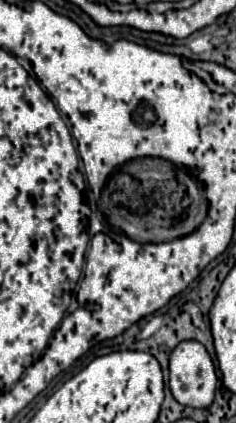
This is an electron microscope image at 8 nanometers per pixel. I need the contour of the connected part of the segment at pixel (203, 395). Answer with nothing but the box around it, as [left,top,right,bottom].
[170,341,216,407]

